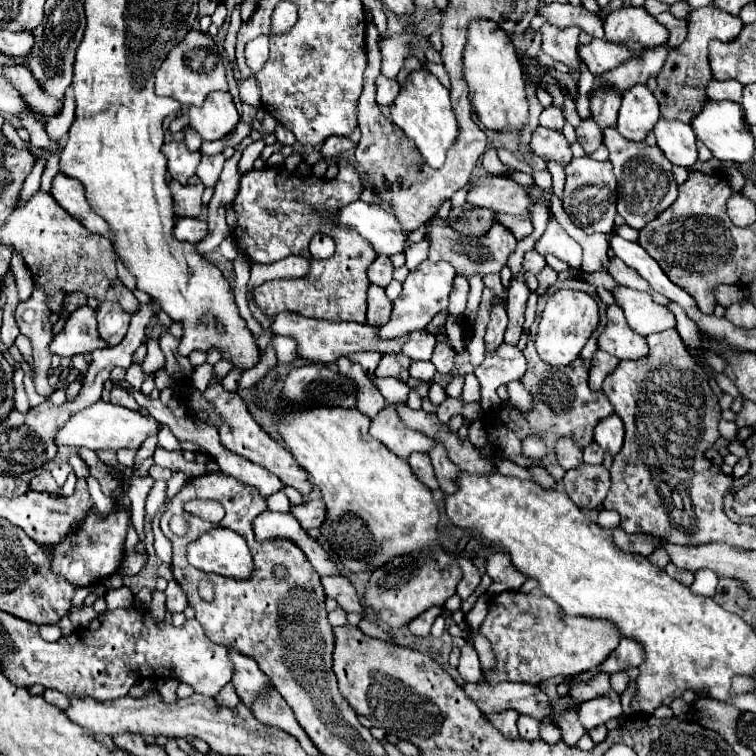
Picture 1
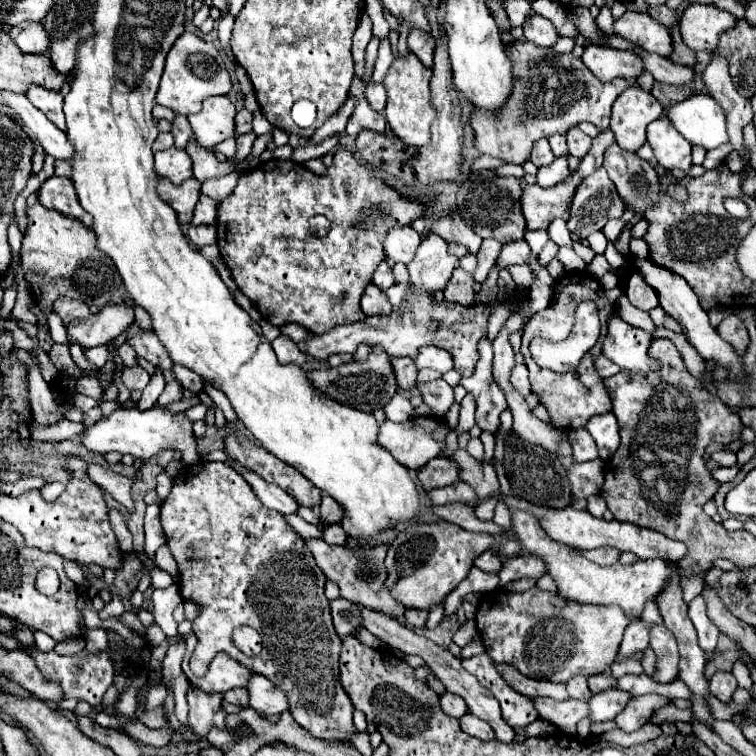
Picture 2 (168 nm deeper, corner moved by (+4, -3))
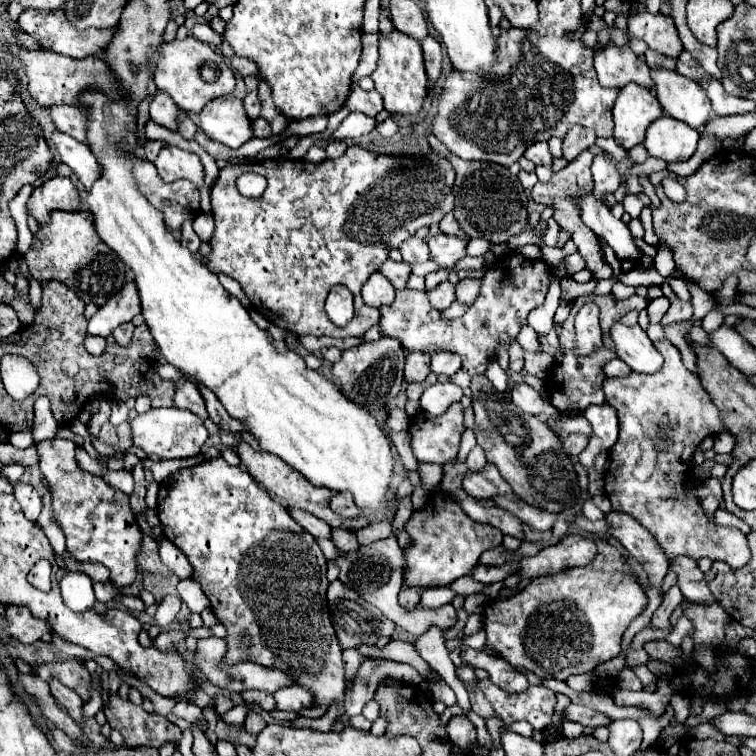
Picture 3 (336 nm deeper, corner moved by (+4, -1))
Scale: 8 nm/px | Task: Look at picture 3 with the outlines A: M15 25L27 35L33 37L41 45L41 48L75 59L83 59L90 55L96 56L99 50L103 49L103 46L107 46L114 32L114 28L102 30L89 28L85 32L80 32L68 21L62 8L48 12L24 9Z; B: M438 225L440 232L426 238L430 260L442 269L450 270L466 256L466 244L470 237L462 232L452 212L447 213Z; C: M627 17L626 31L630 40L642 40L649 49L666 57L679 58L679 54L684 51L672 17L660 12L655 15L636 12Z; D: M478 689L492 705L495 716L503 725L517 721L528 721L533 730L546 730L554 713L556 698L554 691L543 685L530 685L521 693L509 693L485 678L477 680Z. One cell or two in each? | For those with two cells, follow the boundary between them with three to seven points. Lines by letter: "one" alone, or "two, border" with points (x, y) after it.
A: one
B: two, border (439, 232), (458, 236), (466, 243)
C: one
D: one

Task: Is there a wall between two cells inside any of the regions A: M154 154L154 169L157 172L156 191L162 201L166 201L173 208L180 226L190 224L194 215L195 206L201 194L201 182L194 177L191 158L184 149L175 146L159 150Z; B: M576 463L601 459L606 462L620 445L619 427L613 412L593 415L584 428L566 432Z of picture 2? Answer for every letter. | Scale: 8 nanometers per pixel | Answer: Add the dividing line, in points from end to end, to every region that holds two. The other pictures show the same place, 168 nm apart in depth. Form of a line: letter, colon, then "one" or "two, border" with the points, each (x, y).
A: two, border (158, 176), (165, 176), (175, 184), (193, 177)
B: two, border (583, 428), (595, 443), (599, 457)

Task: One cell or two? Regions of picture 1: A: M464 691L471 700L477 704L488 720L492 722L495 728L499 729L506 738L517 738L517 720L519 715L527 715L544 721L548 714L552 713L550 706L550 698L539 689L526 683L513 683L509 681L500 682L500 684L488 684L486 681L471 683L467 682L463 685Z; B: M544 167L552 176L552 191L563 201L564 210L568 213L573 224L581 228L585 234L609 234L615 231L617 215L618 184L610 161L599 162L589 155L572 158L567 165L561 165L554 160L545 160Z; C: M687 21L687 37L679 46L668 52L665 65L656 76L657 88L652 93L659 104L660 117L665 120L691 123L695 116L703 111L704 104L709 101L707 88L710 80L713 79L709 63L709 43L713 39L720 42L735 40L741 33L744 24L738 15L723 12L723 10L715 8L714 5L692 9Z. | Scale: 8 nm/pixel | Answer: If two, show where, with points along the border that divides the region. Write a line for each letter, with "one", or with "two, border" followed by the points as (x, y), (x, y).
A: two, border (520, 714), (514, 708), (510, 708), (487, 715)
B: two, border (564, 166), (564, 183), (562, 200)
C: one

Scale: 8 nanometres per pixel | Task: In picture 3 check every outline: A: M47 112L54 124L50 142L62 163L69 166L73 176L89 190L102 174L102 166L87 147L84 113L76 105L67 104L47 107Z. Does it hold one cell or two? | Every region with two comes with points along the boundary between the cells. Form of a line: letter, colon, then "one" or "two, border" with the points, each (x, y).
A: two, border (54, 128), (70, 135), (85, 142)

